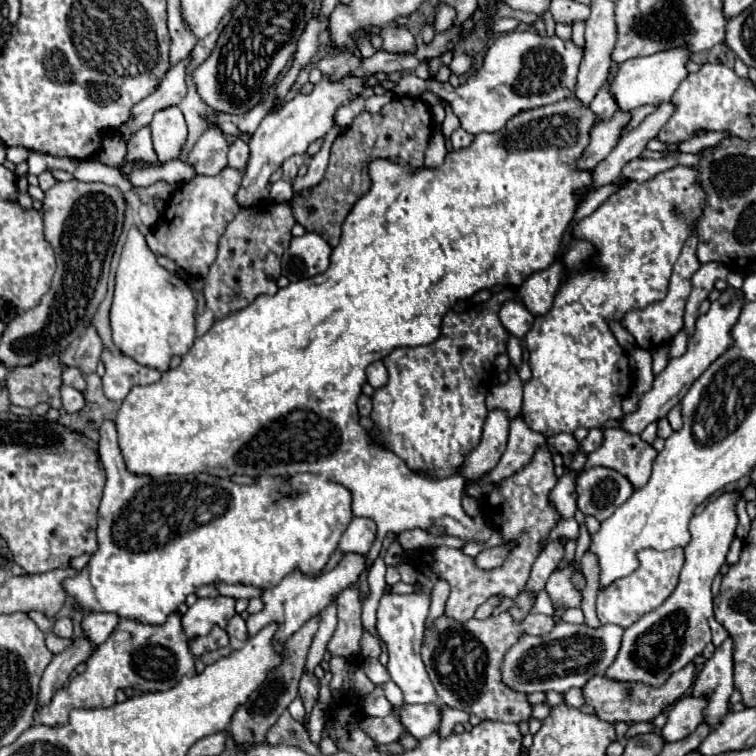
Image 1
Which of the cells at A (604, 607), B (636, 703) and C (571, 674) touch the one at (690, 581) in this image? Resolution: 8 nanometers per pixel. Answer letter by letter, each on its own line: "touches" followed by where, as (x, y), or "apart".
A: touches (667, 597)
B: touches (643, 681)
C: touches (617, 653)

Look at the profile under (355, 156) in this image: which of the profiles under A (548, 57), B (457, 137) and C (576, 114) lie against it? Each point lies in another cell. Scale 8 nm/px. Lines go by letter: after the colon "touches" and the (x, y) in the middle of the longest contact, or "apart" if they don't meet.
A: touches (408, 96)
B: apart
C: touches (369, 187)

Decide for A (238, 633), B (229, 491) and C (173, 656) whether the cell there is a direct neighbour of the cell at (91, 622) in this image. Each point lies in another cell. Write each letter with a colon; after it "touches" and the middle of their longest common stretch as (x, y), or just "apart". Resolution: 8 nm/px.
A: apart
B: touches (105, 611)
C: touches (110, 633)

